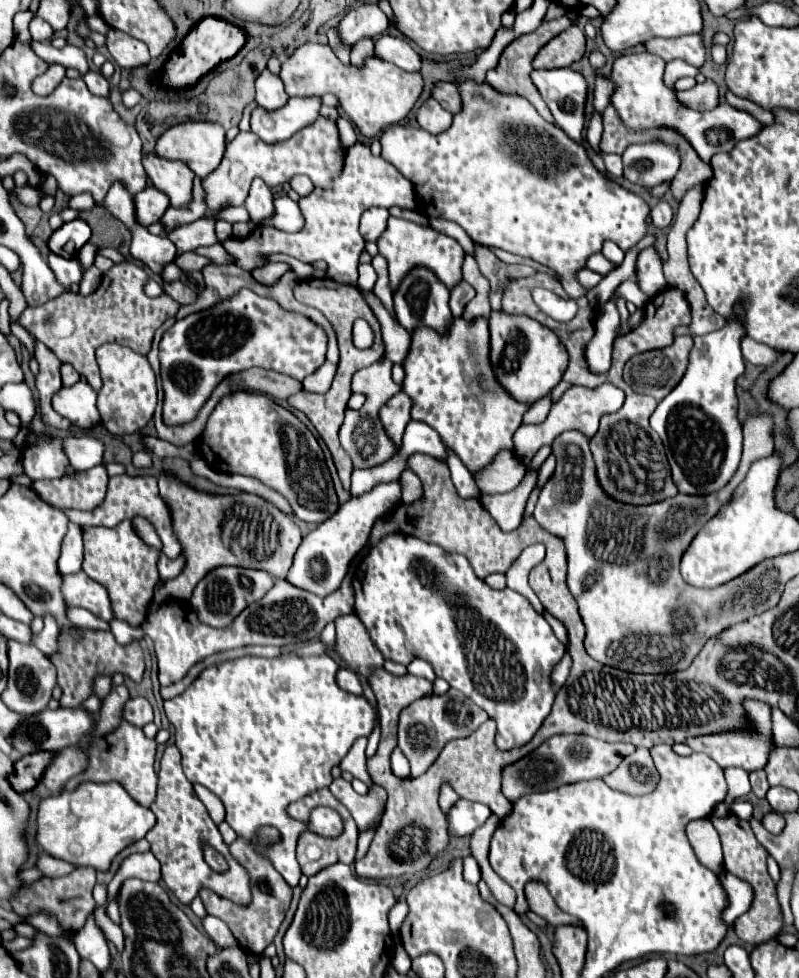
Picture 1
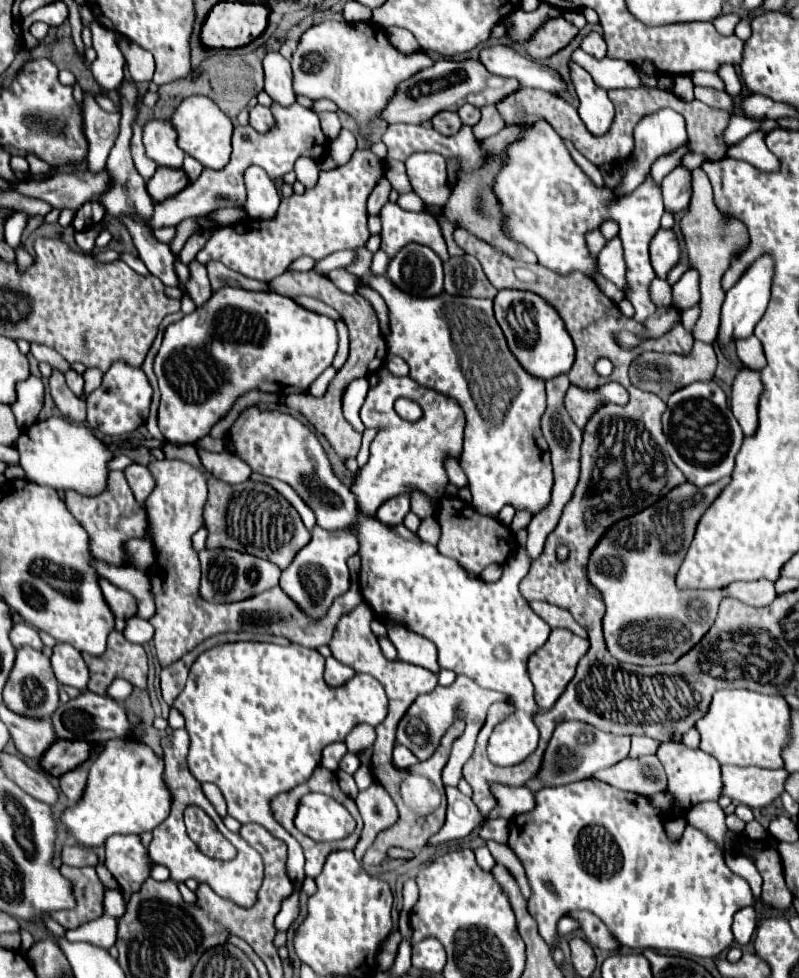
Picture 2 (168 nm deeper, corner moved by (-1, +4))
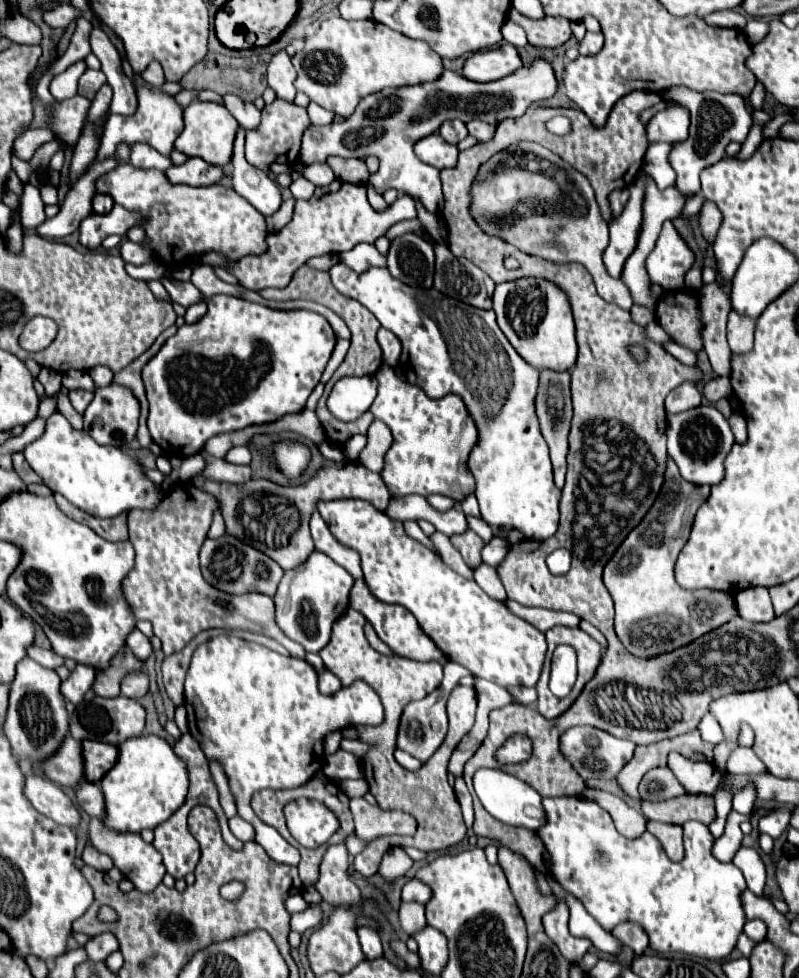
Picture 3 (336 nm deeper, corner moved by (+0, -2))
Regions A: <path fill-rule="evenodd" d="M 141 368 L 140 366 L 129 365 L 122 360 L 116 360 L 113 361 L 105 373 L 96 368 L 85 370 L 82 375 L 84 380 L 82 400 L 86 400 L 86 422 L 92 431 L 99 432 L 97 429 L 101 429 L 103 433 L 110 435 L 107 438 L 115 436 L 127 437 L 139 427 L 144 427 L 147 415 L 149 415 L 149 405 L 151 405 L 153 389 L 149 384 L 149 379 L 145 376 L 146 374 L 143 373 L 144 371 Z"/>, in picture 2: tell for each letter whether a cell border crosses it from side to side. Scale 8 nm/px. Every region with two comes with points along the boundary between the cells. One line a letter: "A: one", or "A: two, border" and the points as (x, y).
A: two, border (103, 373), (100, 384), (86, 399)

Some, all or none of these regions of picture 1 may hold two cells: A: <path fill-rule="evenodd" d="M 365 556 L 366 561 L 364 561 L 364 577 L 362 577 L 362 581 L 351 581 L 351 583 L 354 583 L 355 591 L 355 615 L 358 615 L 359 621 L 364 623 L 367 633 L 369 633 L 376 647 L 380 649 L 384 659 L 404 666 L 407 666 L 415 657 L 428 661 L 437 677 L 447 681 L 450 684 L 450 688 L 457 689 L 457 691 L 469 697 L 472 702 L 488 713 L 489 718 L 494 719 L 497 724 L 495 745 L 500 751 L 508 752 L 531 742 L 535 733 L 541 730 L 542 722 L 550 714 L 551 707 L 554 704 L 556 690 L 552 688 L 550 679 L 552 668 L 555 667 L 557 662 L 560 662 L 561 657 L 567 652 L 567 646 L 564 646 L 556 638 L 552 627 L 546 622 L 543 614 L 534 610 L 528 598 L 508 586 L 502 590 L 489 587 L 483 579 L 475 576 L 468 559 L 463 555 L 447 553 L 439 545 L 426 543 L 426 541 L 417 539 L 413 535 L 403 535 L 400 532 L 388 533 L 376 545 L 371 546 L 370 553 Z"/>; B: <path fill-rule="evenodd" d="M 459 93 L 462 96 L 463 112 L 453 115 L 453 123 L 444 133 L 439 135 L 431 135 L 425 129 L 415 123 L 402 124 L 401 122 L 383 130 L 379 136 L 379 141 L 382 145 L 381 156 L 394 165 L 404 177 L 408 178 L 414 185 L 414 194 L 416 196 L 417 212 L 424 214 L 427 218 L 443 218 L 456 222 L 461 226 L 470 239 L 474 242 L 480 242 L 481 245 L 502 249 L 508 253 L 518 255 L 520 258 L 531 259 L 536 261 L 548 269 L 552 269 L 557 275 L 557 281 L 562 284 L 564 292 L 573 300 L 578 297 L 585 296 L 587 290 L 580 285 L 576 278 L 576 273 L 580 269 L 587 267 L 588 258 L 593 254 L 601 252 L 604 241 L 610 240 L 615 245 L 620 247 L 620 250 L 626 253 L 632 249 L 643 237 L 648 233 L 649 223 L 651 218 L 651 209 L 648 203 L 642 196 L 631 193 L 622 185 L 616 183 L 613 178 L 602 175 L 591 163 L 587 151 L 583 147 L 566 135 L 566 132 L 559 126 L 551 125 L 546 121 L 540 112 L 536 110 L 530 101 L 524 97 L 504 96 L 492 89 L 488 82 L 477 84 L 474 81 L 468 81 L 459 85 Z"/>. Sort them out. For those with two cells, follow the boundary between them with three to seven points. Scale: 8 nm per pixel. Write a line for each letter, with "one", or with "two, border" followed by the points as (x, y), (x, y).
A: one
B: one

